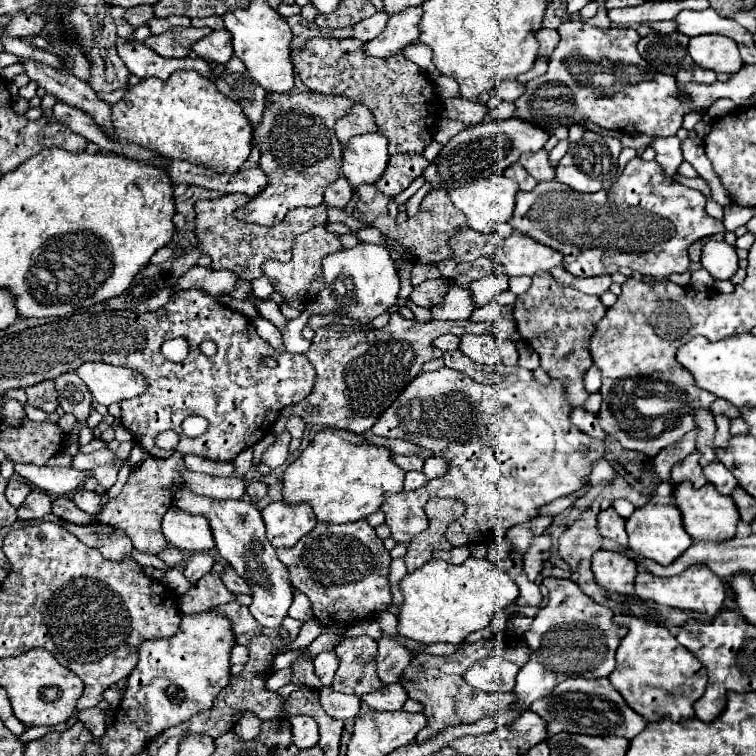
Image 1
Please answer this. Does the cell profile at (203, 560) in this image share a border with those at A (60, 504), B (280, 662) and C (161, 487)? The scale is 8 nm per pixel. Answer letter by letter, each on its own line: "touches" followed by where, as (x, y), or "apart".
A: apart
B: apart
C: apart

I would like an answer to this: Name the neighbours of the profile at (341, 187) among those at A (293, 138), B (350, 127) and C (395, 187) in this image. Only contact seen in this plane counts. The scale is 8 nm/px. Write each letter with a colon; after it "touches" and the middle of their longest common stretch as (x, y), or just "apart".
A: touches (327, 185)
B: apart
C: apart

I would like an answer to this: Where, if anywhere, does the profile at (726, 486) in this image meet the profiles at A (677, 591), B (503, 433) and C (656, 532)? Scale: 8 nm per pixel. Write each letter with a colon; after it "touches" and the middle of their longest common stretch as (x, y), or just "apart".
A: apart
B: apart
C: apart

